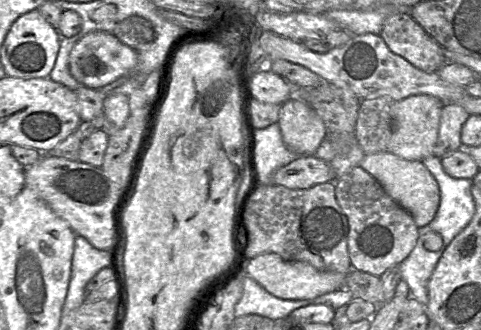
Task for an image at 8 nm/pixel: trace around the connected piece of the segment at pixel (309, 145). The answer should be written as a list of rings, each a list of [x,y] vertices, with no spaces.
[[[291,98],[281,105],[277,123],[284,143],[300,156],[315,155],[326,135],[321,117],[299,98]]]

